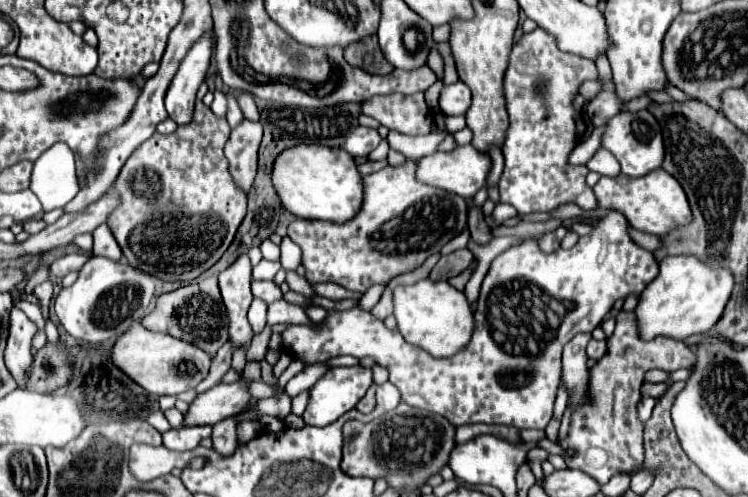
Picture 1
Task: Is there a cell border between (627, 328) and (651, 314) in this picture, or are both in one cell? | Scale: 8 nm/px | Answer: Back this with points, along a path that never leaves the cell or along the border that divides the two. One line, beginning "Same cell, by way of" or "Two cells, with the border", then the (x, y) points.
Two cells, with the border (634, 312), (636, 315), (638, 315), (639, 332), (644, 339), (655, 339), (657, 338), (657, 336), (666, 336), (674, 338), (675, 340), (684, 341)

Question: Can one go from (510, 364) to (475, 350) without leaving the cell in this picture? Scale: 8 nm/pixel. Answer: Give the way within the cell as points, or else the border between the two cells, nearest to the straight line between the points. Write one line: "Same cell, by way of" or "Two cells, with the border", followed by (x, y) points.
Same cell, by way of (489, 344), (480, 339)

